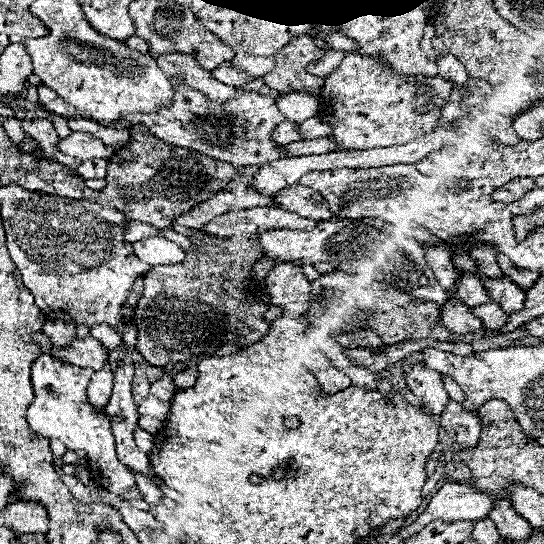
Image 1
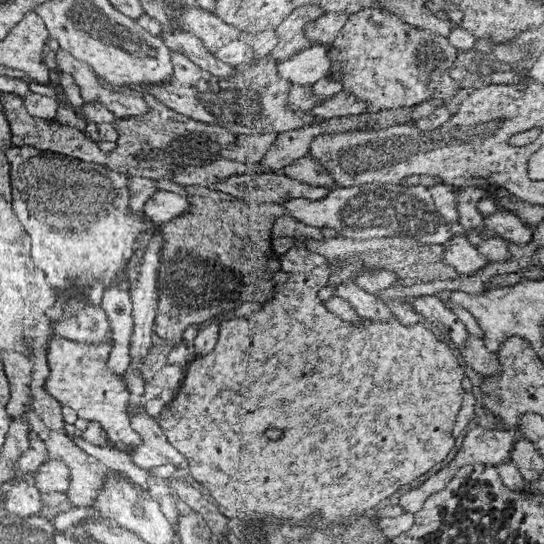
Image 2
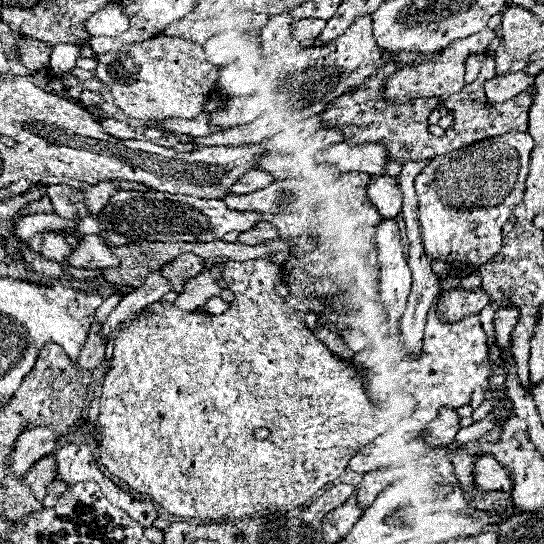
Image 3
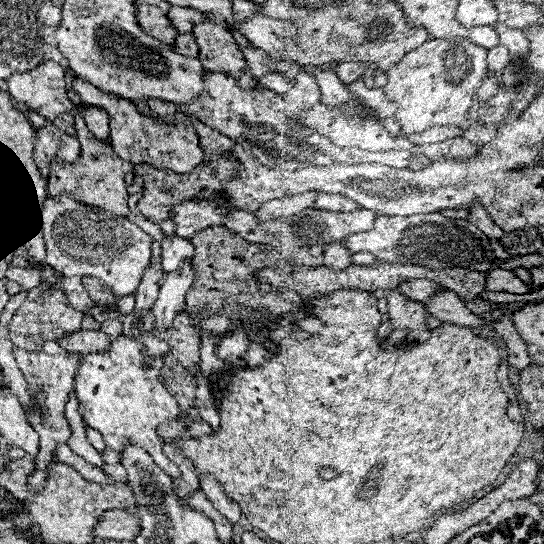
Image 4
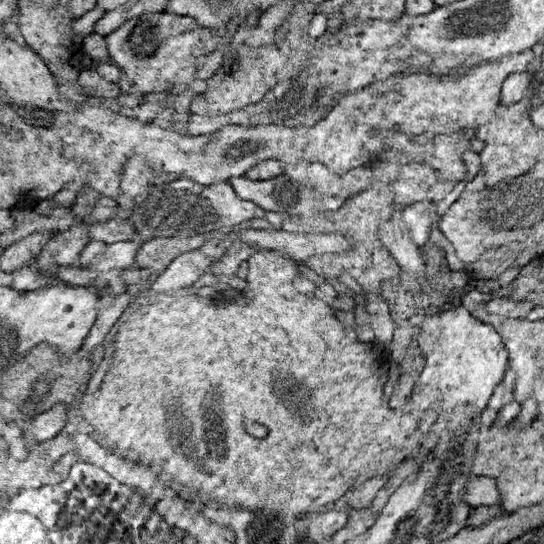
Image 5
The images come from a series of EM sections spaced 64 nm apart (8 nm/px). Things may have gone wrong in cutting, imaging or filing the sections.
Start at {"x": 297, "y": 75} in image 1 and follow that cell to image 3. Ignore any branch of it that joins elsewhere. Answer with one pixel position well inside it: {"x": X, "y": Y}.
{"x": 250, "y": 22}

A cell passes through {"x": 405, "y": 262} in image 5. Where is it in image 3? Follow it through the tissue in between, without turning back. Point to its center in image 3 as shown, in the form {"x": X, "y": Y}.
{"x": 395, "y": 279}

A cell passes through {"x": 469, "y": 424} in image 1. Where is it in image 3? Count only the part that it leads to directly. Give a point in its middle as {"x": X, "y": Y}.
{"x": 93, "y": 352}

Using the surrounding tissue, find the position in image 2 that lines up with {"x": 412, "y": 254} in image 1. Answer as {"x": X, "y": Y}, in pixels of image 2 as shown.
{"x": 423, "y": 204}

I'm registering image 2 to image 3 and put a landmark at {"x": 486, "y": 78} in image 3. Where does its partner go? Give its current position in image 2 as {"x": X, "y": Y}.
{"x": 56, "y": 94}

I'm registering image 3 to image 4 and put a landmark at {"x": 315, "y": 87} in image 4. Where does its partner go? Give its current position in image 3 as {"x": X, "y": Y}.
{"x": 265, "y": 38}

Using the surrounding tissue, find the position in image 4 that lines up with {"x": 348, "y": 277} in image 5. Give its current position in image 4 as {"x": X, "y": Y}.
{"x": 248, "y": 305}

